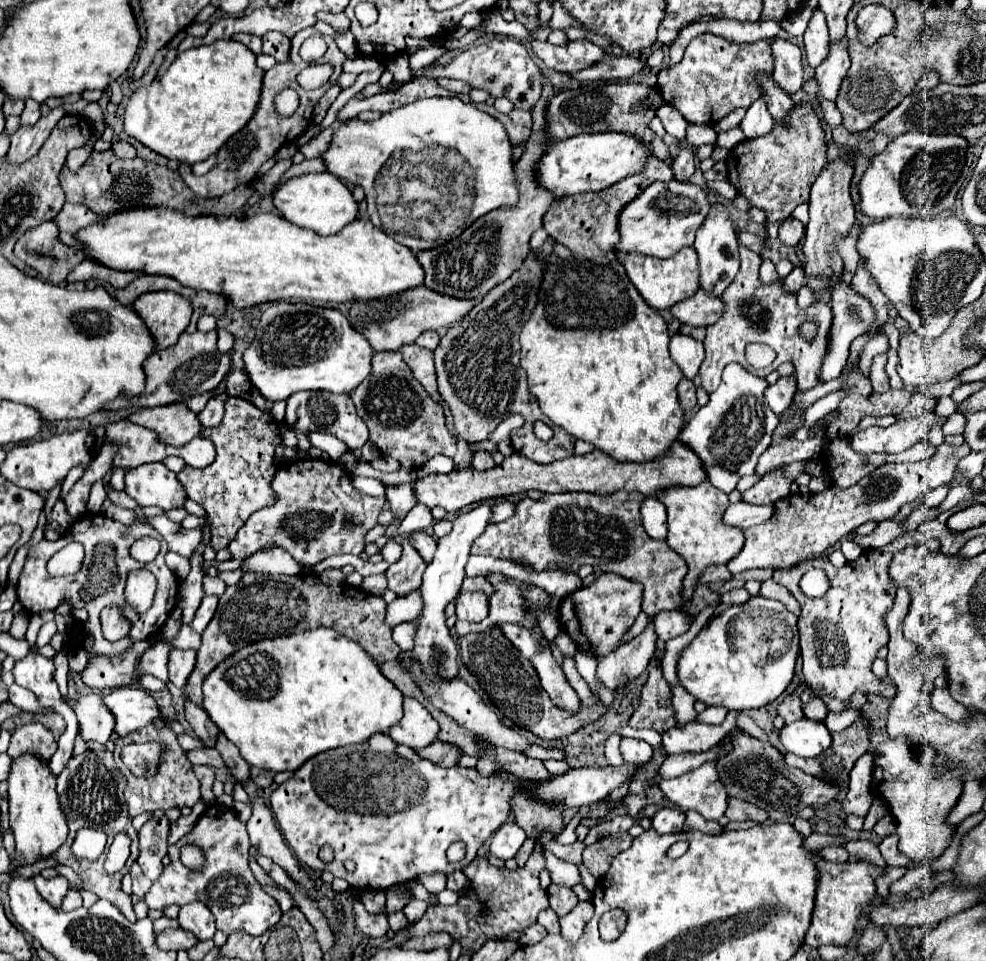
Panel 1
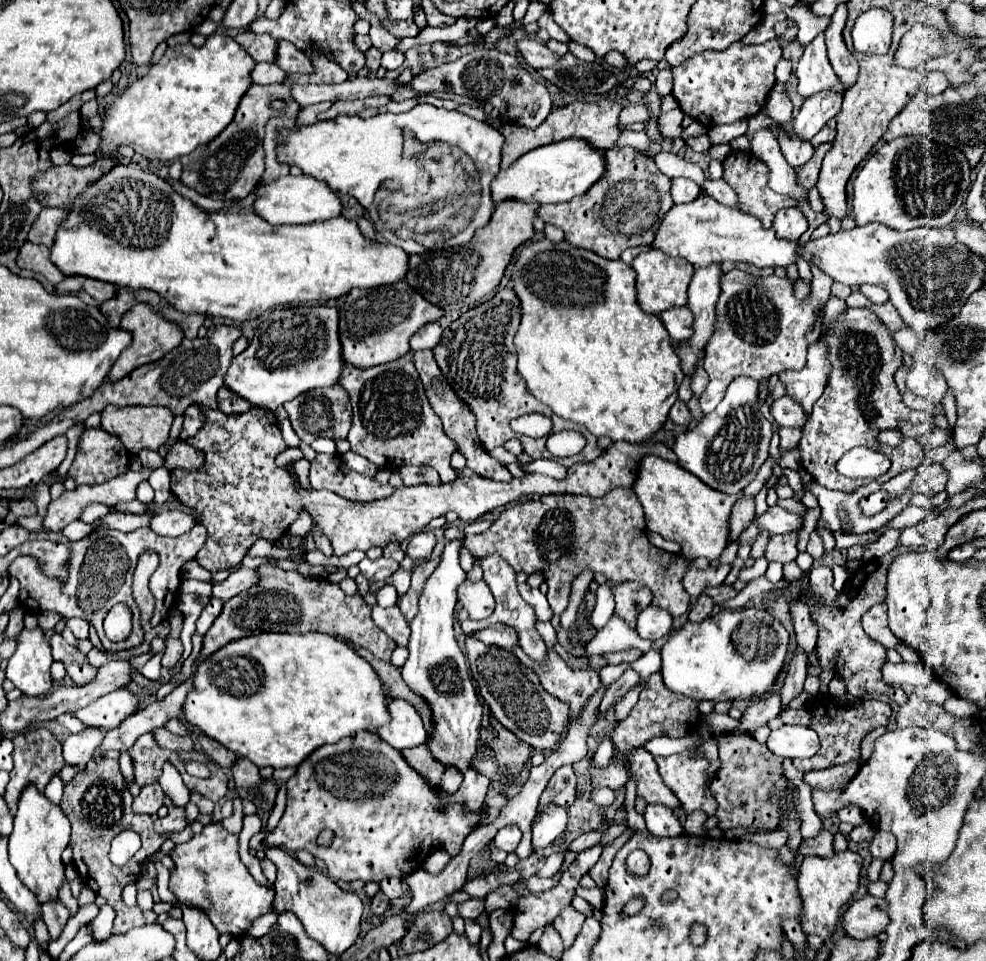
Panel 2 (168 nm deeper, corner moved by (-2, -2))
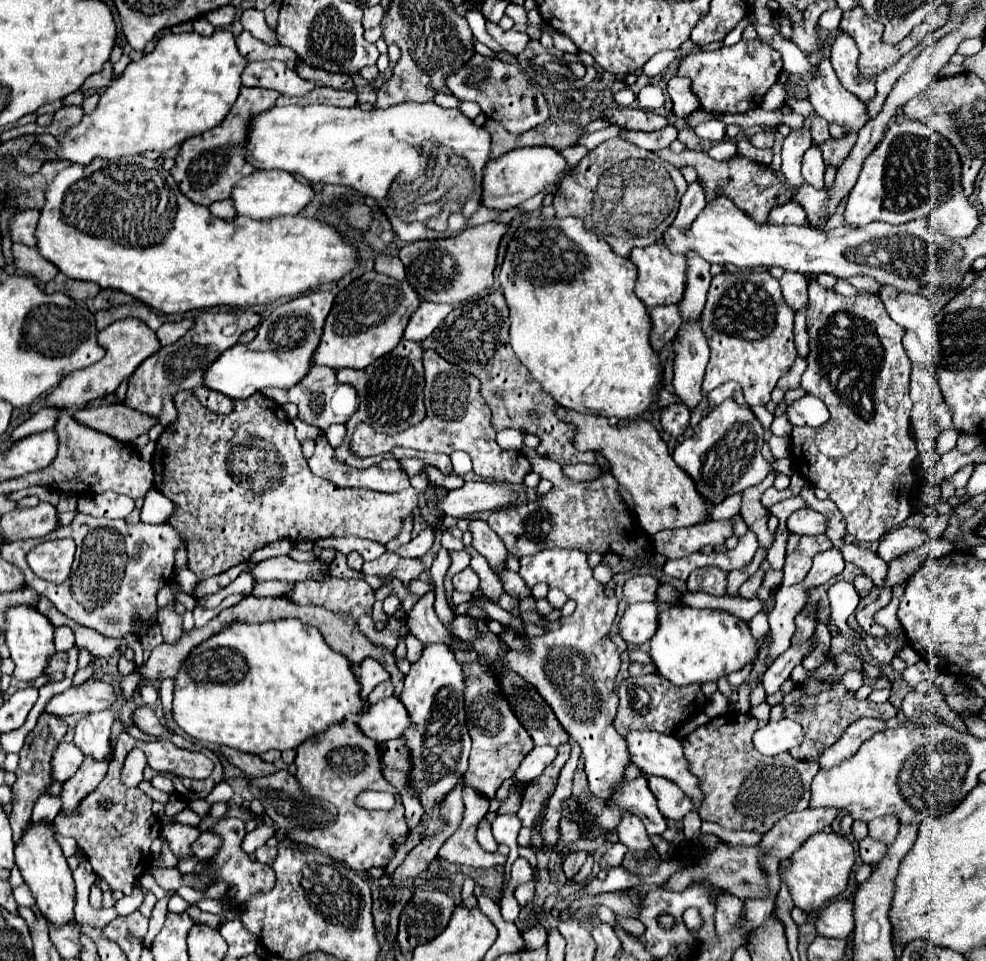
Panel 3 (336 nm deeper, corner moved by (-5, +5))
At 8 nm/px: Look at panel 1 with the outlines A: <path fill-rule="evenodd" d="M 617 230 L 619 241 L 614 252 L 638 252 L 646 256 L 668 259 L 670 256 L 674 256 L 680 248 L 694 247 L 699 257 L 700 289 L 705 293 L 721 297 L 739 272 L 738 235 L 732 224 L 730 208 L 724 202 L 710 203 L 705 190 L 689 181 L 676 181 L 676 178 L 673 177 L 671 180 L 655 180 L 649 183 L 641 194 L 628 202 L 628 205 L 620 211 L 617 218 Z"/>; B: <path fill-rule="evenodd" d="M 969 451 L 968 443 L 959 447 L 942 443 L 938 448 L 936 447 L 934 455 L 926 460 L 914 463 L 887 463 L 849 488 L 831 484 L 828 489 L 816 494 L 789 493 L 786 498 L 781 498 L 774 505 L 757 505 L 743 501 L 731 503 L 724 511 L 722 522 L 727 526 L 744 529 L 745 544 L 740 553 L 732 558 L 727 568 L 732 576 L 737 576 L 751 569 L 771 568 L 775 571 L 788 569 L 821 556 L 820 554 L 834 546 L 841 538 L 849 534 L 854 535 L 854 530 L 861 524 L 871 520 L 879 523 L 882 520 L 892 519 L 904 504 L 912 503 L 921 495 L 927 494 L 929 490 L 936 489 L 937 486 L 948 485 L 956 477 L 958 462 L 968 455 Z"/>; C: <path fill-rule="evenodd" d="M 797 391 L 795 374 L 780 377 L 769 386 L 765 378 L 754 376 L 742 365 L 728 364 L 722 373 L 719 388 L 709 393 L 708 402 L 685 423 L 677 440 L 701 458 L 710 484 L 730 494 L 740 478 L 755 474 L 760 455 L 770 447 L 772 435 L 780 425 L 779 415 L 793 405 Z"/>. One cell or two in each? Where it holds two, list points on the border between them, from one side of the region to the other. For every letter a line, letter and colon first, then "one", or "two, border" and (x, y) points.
A: two, border (710, 203), (707, 213), (695, 231), (693, 246)
B: two, border (774, 505), (774, 511), (765, 521), (752, 525), (745, 531)
C: two, border (768, 385), (763, 392), (764, 400), (778, 415)

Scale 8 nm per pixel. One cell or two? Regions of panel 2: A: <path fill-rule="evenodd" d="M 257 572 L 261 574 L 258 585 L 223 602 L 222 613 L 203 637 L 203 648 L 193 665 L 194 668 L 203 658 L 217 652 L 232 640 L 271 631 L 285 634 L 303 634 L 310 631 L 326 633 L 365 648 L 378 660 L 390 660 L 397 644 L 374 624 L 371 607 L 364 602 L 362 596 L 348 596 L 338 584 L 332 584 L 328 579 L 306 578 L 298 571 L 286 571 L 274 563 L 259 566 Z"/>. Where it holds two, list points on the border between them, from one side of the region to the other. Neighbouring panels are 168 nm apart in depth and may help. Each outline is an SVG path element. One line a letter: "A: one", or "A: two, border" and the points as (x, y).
A: one

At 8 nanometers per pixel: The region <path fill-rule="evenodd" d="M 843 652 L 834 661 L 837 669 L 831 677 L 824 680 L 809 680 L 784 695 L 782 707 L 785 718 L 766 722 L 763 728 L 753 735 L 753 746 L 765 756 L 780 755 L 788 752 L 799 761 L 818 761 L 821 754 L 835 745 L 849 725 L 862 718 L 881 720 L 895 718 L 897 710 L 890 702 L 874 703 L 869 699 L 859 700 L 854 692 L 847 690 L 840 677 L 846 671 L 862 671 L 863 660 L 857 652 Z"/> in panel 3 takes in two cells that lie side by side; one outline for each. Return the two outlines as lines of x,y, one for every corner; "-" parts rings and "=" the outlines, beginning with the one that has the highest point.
843,652
834,661
837,669
831,677
824,680
809,680
784,695
782,707
785,708
785,718
797,721
803,726
805,739
802,745
791,749
788,753
799,761
818,761
821,754
835,745
849,725
862,718
881,720
895,718
897,710
890,702
874,703
869,699
859,700
854,692
847,690
841,683
840,677
846,671
862,671
863,660
857,652
=
784,718
766,722
753,735
753,746
765,756
780,755
802,745
805,735
803,726
797,721

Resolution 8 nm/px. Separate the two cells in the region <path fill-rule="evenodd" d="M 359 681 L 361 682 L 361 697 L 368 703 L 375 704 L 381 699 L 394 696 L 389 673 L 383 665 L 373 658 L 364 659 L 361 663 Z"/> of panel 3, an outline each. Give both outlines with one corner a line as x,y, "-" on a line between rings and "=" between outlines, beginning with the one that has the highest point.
373,658
364,659
360,669
361,672
358,678
361,682
361,697
368,700
368,695
371,694
378,683
390,680
390,675
388,671
383,668
383,665
=
390,680
383,681
378,683
378,685
373,689
371,694
368,695
368,703
375,704
381,699
386,699
386,697
394,696
393,694
394,686

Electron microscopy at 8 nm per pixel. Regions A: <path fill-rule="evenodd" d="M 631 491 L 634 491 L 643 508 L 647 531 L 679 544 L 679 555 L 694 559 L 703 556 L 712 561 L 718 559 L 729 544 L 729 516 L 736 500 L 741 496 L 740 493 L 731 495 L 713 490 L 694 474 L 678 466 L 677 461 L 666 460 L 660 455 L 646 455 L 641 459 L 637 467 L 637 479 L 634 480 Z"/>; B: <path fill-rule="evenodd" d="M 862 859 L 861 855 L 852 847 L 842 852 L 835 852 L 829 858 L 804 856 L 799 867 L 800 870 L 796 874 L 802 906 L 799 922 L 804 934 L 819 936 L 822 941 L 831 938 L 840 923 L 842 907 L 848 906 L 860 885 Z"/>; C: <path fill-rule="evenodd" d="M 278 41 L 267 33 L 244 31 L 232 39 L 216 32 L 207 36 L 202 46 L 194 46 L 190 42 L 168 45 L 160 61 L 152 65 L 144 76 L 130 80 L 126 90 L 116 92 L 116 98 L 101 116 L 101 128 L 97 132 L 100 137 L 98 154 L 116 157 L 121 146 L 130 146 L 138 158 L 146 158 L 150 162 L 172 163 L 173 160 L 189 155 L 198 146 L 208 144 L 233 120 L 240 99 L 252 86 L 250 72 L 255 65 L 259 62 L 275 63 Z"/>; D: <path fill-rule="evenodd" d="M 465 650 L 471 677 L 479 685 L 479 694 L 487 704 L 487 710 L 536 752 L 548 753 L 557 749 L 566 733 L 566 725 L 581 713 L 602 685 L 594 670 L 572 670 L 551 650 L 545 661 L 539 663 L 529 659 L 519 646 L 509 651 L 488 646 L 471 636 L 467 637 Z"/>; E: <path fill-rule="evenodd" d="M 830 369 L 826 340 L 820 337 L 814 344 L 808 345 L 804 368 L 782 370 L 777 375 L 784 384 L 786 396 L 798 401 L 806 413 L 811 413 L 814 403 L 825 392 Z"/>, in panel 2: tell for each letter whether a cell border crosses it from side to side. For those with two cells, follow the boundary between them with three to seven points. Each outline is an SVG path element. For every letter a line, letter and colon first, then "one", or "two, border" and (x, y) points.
A: one
B: one
C: two, border (233, 38), (245, 51), (257, 62)
D: two, border (511, 650), (537, 676), (539, 683), (549, 693), (560, 698), (568, 706), (567, 723)
E: one

